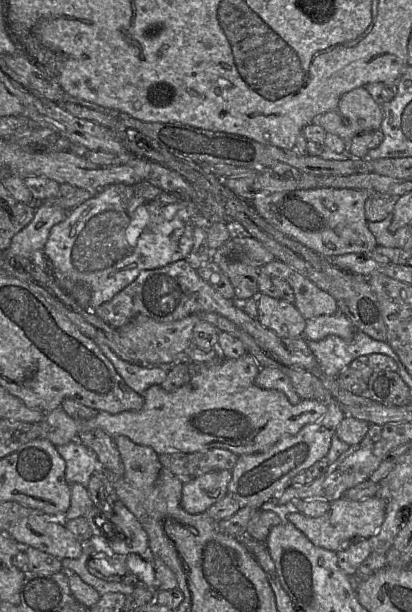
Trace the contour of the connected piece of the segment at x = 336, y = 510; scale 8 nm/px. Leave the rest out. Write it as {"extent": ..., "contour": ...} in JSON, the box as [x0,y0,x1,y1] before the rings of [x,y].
{"extent":[284,497,386,553],"contour":[[[378,497],[363,500],[348,500],[341,498],[330,503],[329,510],[321,517],[309,517],[293,508],[288,508],[284,519],[291,522],[315,546],[337,553],[346,549],[352,542],[370,539],[381,527],[386,512],[386,503]]]}

